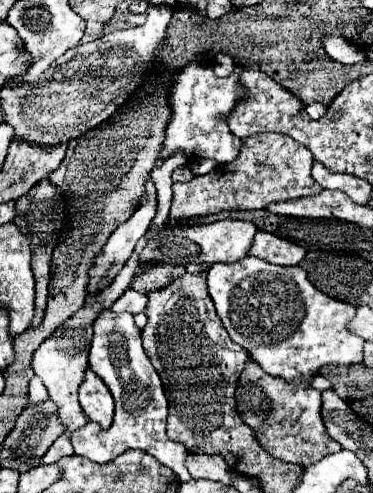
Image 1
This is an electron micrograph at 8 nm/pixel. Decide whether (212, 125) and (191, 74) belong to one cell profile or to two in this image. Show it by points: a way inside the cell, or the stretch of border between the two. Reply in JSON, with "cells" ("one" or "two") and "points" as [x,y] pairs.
{"cells":"one","points":[[205,122],[202,77]]}

